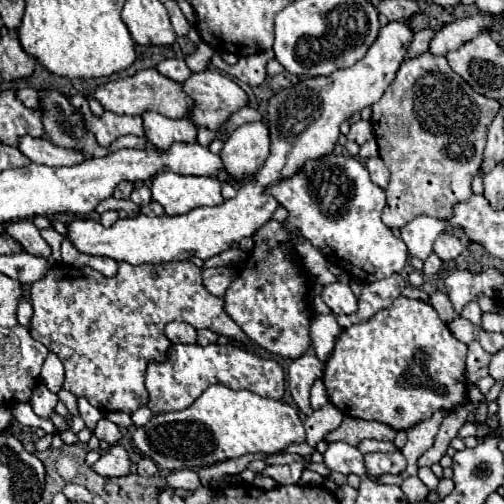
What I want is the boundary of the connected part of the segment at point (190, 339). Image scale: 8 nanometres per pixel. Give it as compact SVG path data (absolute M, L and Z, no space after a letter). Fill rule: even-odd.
M169 322L165 326L165 336L173 344L177 344L177 342L181 342L181 344L193 344L195 338L197 338L197 330L191 324L187 324L187 322Z

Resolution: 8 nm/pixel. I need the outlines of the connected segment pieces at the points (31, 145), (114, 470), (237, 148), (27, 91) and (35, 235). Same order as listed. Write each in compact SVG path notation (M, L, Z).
M21 136L17 140L17 148L21 154L25 154L31 162L35 164L45 164L45 166L65 166L65 164L79 164L85 160L81 152L69 152L67 148L57 148L49 144L45 138L31 138L31 136Z
M115 444L111 446L107 452L101 454L101 458L91 466L99 476L105 478L119 478L119 476L127 476L129 474L129 456L125 452L123 446Z
M263 122L239 126L225 140L219 158L223 170L235 182L253 176L269 156L269 128Z
M25 86L25 88L17 88L15 90L15 96L27 106L27 108L37 108L37 90L31 88L31 86Z
M17 220L17 224L7 224L5 232L11 234L17 242L21 242L25 252L49 258L51 246L41 238L39 230L35 228L35 224L31 220Z

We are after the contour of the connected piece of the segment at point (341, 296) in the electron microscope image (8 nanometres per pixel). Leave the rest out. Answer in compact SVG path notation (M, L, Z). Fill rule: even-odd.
M335 282L325 286L323 290L323 302L333 310L333 314L355 314L357 304L355 304L355 294L347 284Z

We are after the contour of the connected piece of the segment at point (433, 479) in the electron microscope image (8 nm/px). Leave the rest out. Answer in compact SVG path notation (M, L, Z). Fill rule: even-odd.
M421 468L419 472L417 472L417 476L423 480L423 484L427 486L427 490L429 490L429 494L437 488L437 484L439 484L439 478L429 470L429 468Z

